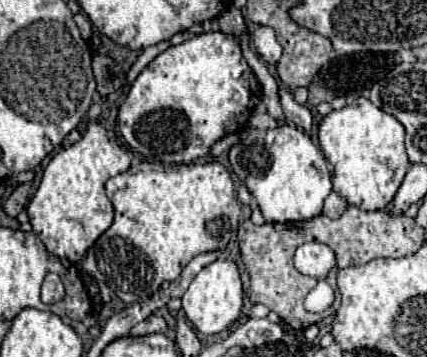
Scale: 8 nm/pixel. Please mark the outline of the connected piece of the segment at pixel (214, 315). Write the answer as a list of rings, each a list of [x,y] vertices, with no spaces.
[[[217,258],[215,262],[205,266],[189,284],[181,302],[187,320],[191,320],[201,334],[223,332],[229,324],[233,324],[239,318],[243,308],[243,288],[237,264],[227,258]]]

